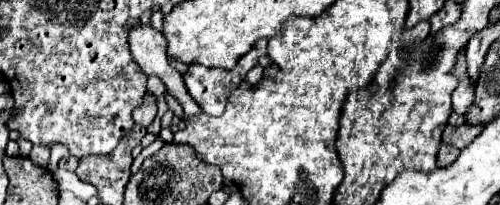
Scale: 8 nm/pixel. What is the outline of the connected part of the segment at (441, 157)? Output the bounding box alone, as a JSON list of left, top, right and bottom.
[438,144,460,168]

